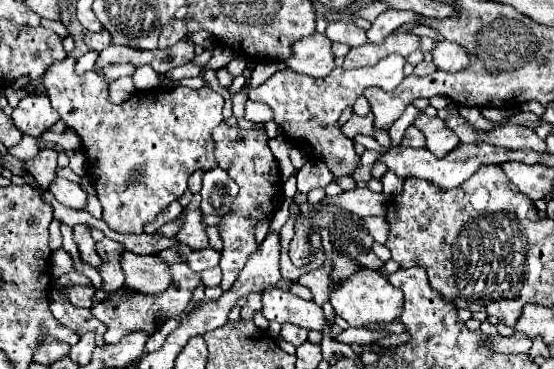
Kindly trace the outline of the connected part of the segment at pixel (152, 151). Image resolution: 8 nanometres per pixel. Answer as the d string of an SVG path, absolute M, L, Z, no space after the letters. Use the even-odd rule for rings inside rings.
M72 57L50 63L42 77L44 91L50 97L54 109L64 119L64 123L72 127L82 139L82 149L88 159L88 173L90 179L94 181L98 199L104 209L102 217L108 223L108 227L118 233L142 233L144 223L152 221L172 201L180 199L180 195L186 189L188 177L196 169L210 171L216 167L212 129L224 121L222 117L224 97L208 87L204 89L176 87L170 91L136 93L128 101L116 105L110 101L108 83L102 79L98 71L78 75L74 71L74 65L76 61Z

